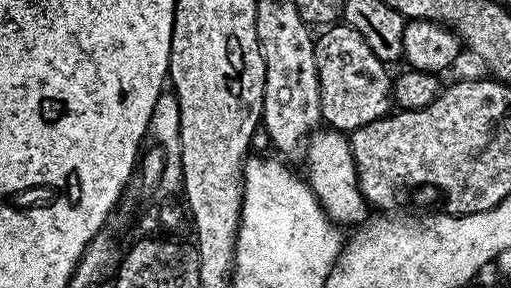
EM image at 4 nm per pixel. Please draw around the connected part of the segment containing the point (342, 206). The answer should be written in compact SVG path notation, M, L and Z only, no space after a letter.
M318 130L305 141L304 153L306 152L306 173L304 179L314 192L314 197L322 203L326 215L339 226L358 226L367 219L368 205L365 196L358 189L358 167L354 164L354 151L350 149L349 139L343 133L333 130Z

